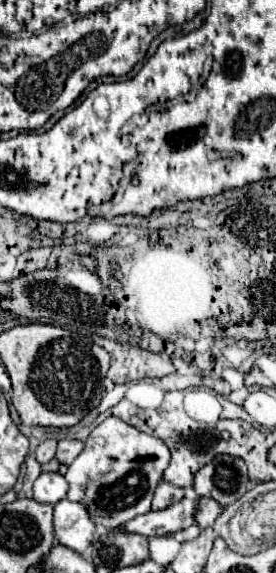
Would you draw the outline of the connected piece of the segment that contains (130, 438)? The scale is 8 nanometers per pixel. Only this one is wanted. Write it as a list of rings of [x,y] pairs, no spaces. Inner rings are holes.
[[[103,420],[85,440],[83,452],[69,466],[65,478],[69,482],[69,500],[81,502],[95,524],[105,526],[107,530],[119,528],[121,522],[129,522],[139,514],[151,510],[153,490],[163,478],[165,468],[169,466],[169,448],[155,436],[149,436],[135,426],[119,420]],[[89,488],[97,490],[93,500],[85,500]]]

